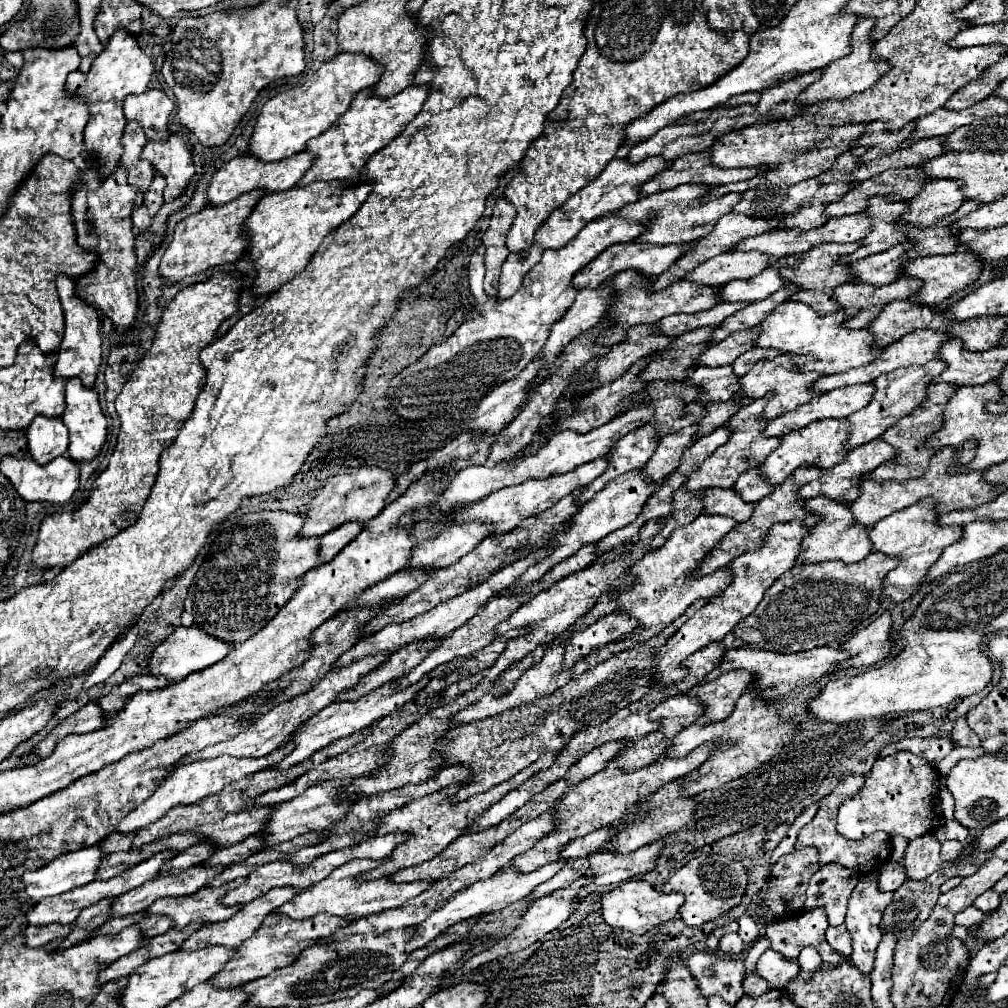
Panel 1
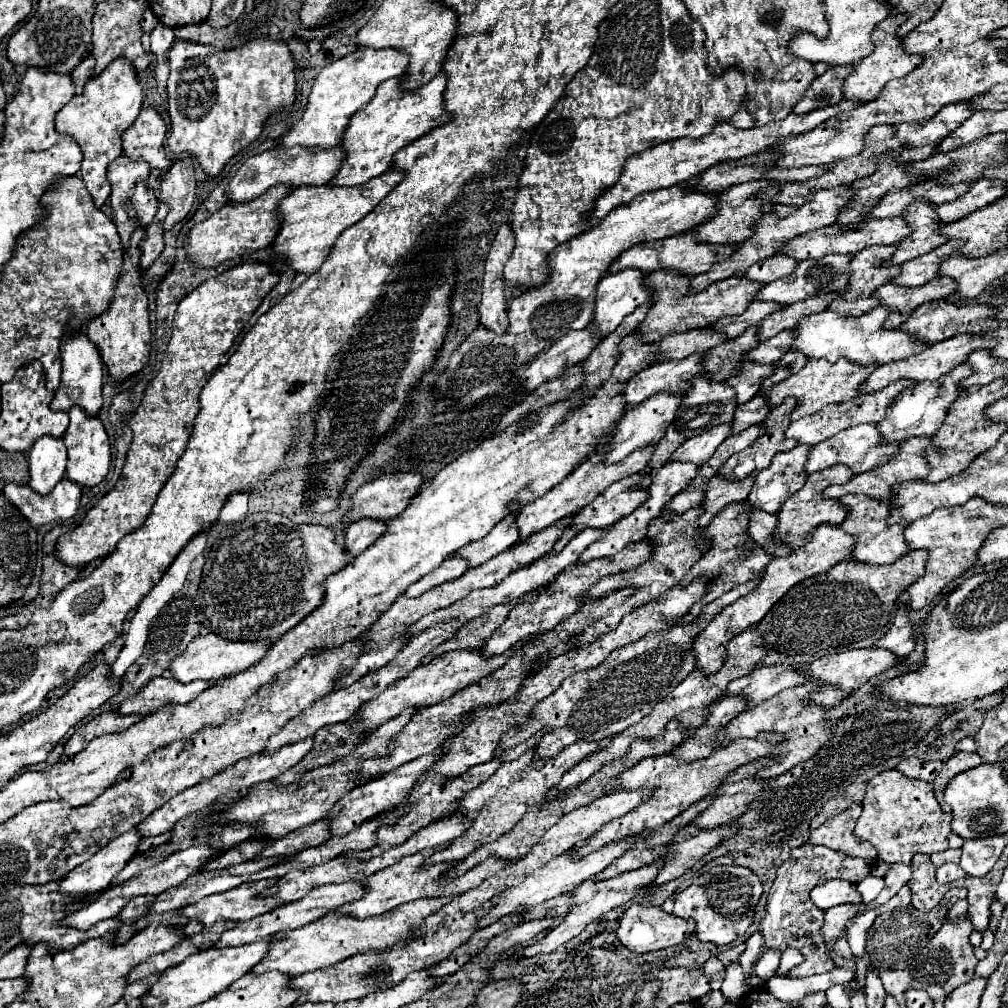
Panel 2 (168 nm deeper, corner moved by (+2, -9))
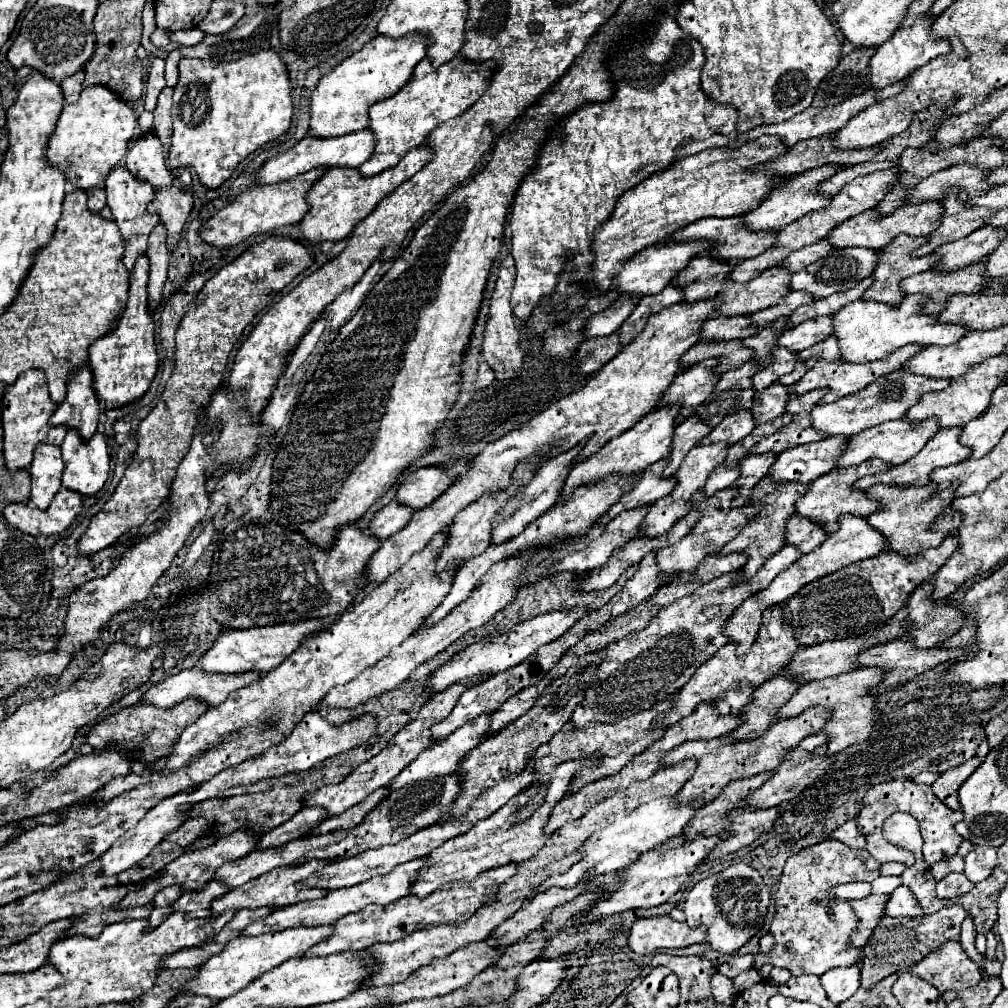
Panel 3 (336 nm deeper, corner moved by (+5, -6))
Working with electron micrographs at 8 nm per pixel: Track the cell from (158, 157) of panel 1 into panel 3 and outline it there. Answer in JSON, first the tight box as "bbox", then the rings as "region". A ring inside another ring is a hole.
{"bbox":[148,170,192,250],"region":[[[184,170],[174,180],[176,180],[176,184],[172,184],[172,188],[168,188],[164,192],[156,192],[154,202],[148,206],[150,214],[158,214],[160,222],[166,226],[170,250],[174,250],[178,246],[180,232],[192,210],[192,176],[190,176],[190,172]]]}

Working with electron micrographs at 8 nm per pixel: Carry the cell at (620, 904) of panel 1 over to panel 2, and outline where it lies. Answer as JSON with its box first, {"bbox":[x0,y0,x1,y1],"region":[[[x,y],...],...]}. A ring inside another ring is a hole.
{"bbox":[617,903,695,953],"region":[[[631,903],[631,907],[627,907],[621,915],[619,915],[619,927],[617,927],[617,939],[635,953],[649,953],[649,951],[657,951],[657,949],[665,949],[671,945],[679,945],[685,941],[685,937],[689,937],[695,931],[695,923],[693,919],[681,919],[677,915],[665,913],[661,907],[655,905],[639,905],[639,903]]]}

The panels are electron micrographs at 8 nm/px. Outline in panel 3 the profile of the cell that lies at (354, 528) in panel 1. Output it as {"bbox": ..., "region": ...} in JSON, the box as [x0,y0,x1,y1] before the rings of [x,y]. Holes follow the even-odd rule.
{"bbox":[370,500,414,540],"region":[[[392,500],[388,506],[384,506],[372,520],[370,530],[374,536],[380,536],[380,540],[390,538],[392,534],[396,534],[398,530],[402,530],[410,518],[412,518],[414,510],[410,506],[404,506],[396,500]]]}

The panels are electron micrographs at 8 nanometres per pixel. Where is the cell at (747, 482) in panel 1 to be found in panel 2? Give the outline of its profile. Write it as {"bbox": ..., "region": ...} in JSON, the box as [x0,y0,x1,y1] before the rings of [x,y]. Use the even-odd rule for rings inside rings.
{"bbox":[747,445,807,513],"region":[[[797,445],[795,449],[775,455],[771,465],[759,473],[755,485],[747,497],[747,503],[755,509],[775,513],[799,487],[803,487],[803,459],[807,457],[807,445]]]}

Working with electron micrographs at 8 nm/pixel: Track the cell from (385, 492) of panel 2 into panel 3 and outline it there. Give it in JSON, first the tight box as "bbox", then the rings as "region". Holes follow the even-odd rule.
{"bbox":[396,468,456,510],"region":[[[418,468],[416,472],[406,474],[406,482],[400,484],[396,500],[414,510],[426,508],[436,500],[436,496],[446,492],[452,482],[456,482],[456,476],[450,476],[444,468]]]}

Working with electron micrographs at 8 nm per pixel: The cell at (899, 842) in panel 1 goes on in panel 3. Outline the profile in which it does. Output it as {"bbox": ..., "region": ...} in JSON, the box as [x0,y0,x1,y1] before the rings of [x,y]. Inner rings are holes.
{"bbox":[822,966,860,1004],"region":[[[852,966],[852,968],[828,970],[822,976],[822,986],[824,986],[824,990],[832,1002],[842,1004],[850,996],[854,996],[856,990],[860,988],[860,968]]]}

